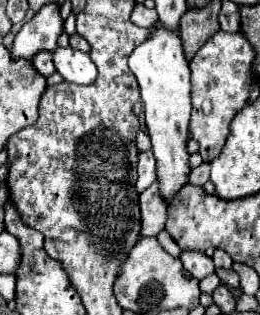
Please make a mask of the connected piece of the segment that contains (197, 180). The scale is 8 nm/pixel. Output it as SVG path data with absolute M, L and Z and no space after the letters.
M203 163L203 165L199 165L197 169L193 169L189 179L191 179L191 183L195 183L195 185L205 185L205 183L209 181L209 163Z

